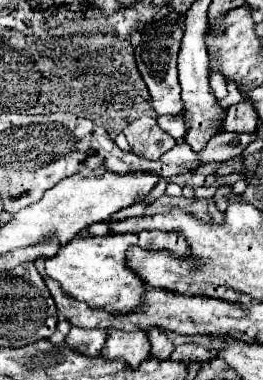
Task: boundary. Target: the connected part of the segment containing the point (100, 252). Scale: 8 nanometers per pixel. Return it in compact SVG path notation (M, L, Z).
M141 231L141 233L125 233L125 235L105 235L105 237L85 237L85 239L73 239L67 245L61 245L59 253L45 261L45 271L49 277L61 283L63 291L77 301L85 301L93 309L103 309L107 313L125 313L125 311L141 311L141 303L147 291L147 285L137 273L133 273L127 267L127 249L131 245L137 245L141 249L149 251L169 251L177 259L189 257L189 245L185 243L183 235L177 235L175 231Z

